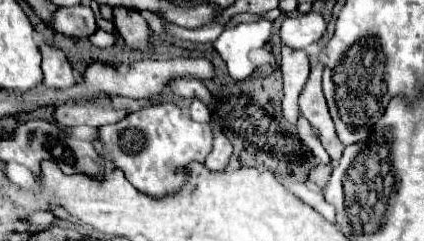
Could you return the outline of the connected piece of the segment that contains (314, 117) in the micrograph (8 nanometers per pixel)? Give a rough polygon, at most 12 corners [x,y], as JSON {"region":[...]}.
{"region":[[322,58],[300,94],[300,116],[316,130],[330,158],[340,160],[336,138],[322,94]]}

